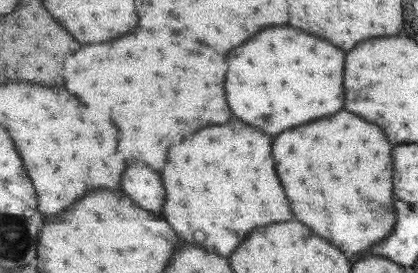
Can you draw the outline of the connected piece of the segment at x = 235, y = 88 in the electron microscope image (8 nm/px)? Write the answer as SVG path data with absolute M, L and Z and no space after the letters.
M268 27L254 35L244 45L232 49L226 53L228 71L224 77L224 91L226 91L226 103L228 109L236 119L240 119L246 125L252 125L266 135L276 137L280 131L308 123L318 117L334 115L342 109L344 103L344 89L342 89L342 63L344 53L330 43L310 37L298 29L292 27Z

